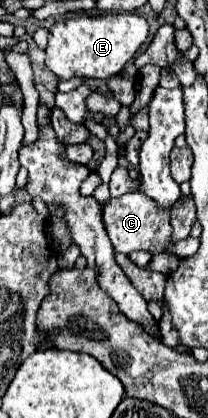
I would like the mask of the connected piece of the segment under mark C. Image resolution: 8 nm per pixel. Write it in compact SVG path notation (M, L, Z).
M139 191L127 193L119 199L109 199L107 203L101 203L101 215L105 223L105 231L115 245L117 251L121 253L133 253L139 249L145 249L149 253L165 253L167 245L171 243L171 207L169 209L157 209L155 201L149 201Z

